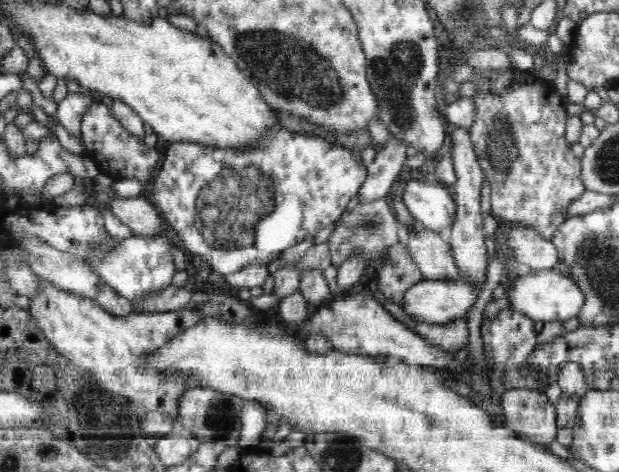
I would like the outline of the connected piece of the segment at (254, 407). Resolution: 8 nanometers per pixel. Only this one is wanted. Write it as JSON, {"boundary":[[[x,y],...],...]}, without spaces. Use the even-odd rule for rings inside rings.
{"boundary":[[[244,401],[241,408],[241,436],[238,446],[243,450],[255,449],[267,428],[268,412],[260,404]]]}

